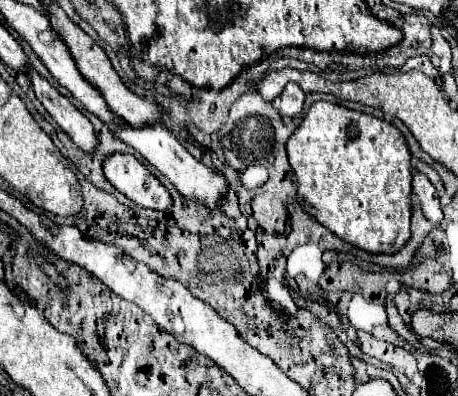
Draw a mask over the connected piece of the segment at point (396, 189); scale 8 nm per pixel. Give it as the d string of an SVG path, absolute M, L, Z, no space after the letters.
M314 102L300 126L286 142L290 166L296 174L296 192L304 212L338 238L370 254L394 254L410 238L410 152L402 132L386 120L354 112L332 102Z

